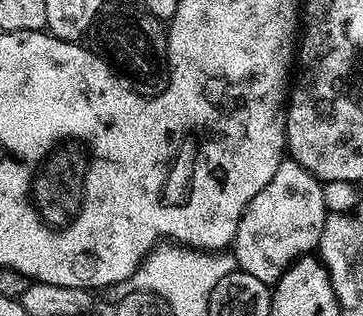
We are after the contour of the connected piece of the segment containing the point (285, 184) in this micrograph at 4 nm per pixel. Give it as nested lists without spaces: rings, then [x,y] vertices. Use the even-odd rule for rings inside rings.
[[[285,158],[280,168],[250,198],[242,218],[238,222],[236,238],[230,248],[236,258],[237,269],[246,274],[254,274],[262,283],[275,285],[288,267],[301,256],[317,251],[324,220],[330,215],[324,201],[324,184],[308,173],[298,162]]]

